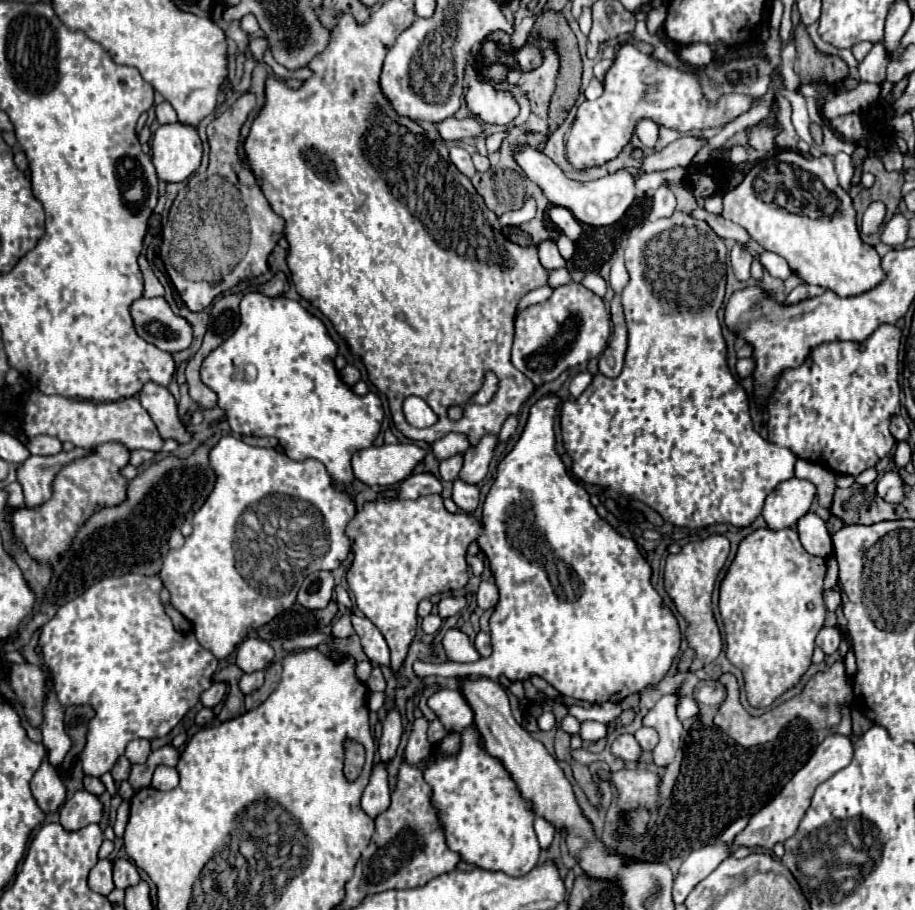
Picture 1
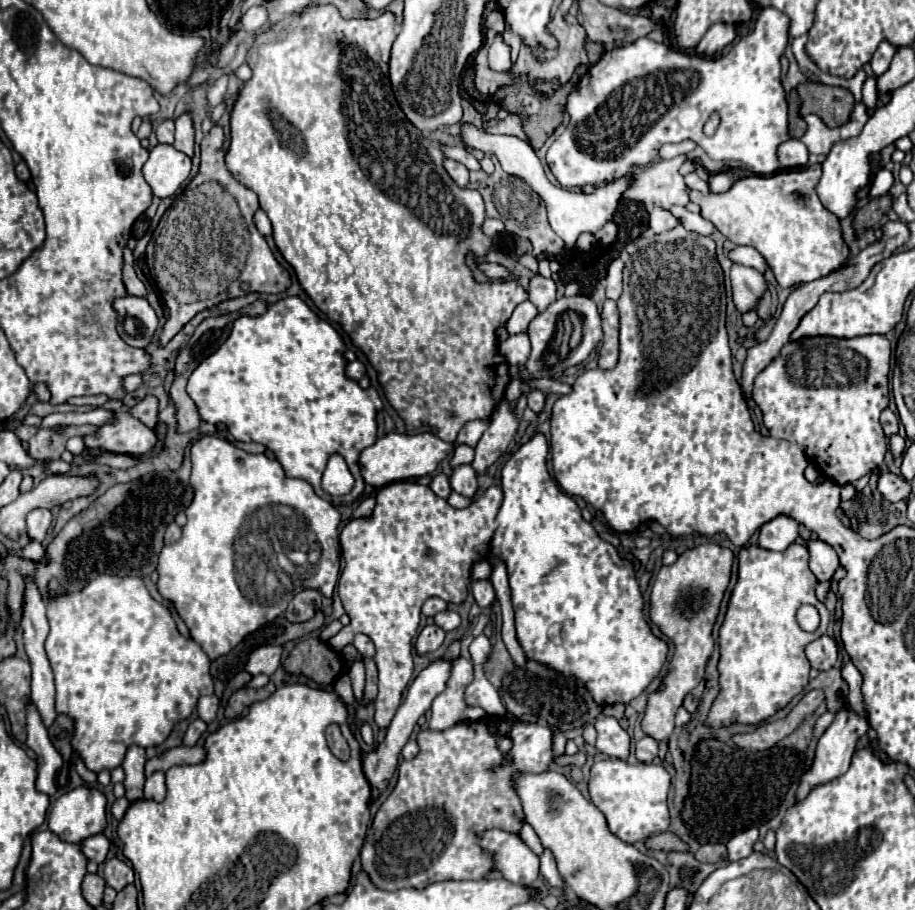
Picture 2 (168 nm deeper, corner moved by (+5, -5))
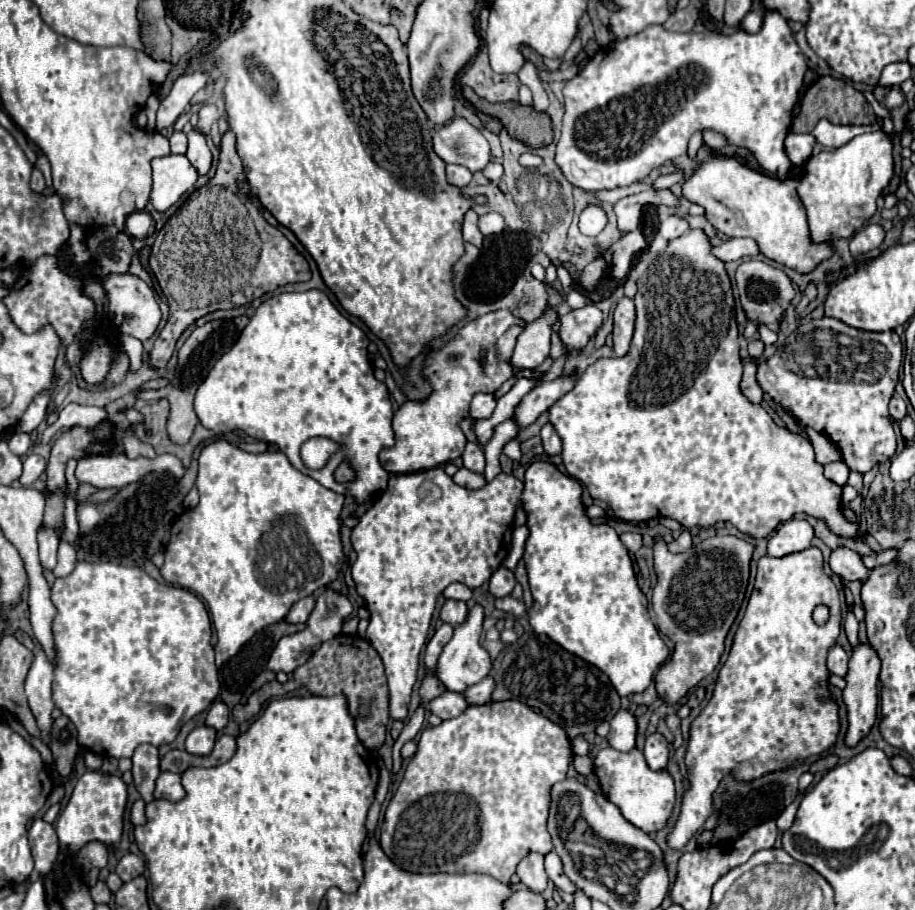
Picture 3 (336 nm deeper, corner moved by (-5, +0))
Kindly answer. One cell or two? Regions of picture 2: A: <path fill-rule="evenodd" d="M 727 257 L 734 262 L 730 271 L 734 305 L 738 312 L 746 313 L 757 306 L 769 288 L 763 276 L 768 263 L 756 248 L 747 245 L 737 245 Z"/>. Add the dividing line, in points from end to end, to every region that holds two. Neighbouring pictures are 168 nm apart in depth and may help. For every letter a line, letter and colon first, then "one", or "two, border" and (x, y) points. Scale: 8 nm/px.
A: two, border (734, 263), (737, 262), (754, 267), (762, 274)

